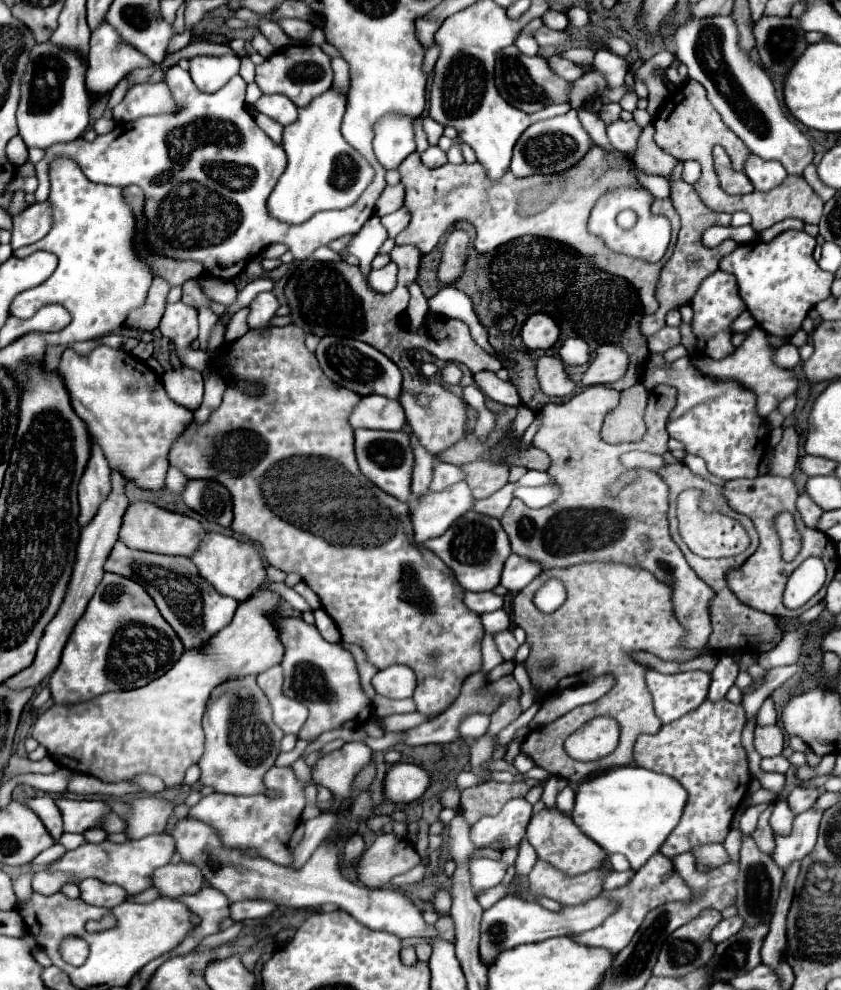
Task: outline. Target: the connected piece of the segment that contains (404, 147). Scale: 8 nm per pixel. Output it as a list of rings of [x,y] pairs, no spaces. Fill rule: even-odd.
[[[384,115],[376,125],[374,137],[378,163],[386,171],[396,171],[412,151],[416,151],[412,121],[400,115]]]

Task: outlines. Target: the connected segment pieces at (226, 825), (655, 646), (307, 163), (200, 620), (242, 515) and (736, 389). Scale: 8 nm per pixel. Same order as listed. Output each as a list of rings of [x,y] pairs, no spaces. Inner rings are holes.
[[[274,767],[266,773],[264,777],[266,787],[270,787],[272,791],[276,791],[276,797],[268,797],[268,795],[222,795],[222,793],[212,793],[200,799],[200,803],[196,803],[190,811],[188,817],[190,819],[198,819],[206,825],[210,825],[222,845],[230,847],[230,849],[258,849],[258,853],[264,859],[270,859],[278,865],[292,865],[294,857],[288,849],[288,839],[292,835],[292,831],[298,827],[300,823],[300,815],[306,807],[306,795],[304,789],[312,783],[312,781],[300,781],[294,773],[292,767]]]
[[[588,561],[562,569],[542,571],[514,597],[514,621],[526,631],[526,641],[532,645],[528,657],[528,673],[534,685],[552,691],[562,685],[570,687],[584,683],[602,673],[616,675],[616,685],[610,693],[594,703],[572,709],[564,715],[564,719],[542,727],[540,735],[528,735],[522,745],[522,751],[532,757],[536,765],[544,767],[552,775],[568,779],[570,783],[580,783],[584,777],[596,775],[598,771],[632,763],[632,747],[636,737],[640,733],[656,733],[662,727],[654,713],[653,700],[644,699],[644,667],[634,663],[628,653],[643,650],[664,660],[690,660],[697,656],[696,652],[682,646],[686,629],[682,629],[680,621],[674,617],[670,585],[658,581],[642,567],[630,567],[618,561]],[[548,577],[562,579],[568,591],[566,603],[550,615],[540,613],[532,603],[536,589]],[[648,615],[654,615],[654,623],[650,619],[650,625],[642,625],[640,621],[648,621]],[[598,715],[610,715],[620,723],[622,731],[616,751],[590,763],[572,759],[564,751],[564,741],[568,735],[572,735],[572,731]]]
[[[334,87],[314,97],[310,105],[298,109],[298,119],[284,127],[282,147],[288,155],[288,167],[278,179],[272,195],[268,197],[268,209],[272,217],[284,223],[302,223],[318,211],[346,209],[362,191],[370,185],[374,171],[368,161],[354,151],[340,133],[340,123],[346,107],[346,95]]]
[[[120,541],[114,545],[106,565],[106,571],[118,573],[122,577],[128,577],[132,581],[138,581],[150,597],[156,601],[162,617],[172,625],[172,629],[178,633],[186,649],[202,647],[214,633],[224,629],[236,609],[238,601],[232,597],[222,597],[216,593],[216,589],[198,573],[198,567],[192,563],[190,557],[174,557],[174,555],[158,555],[158,553],[146,553],[146,551],[136,551]],[[198,603],[202,603],[198,611]]]
[[[284,325],[284,327],[270,327],[270,329],[252,329],[248,335],[244,335],[244,337],[240,337],[238,341],[234,341],[234,343],[228,343],[228,345],[224,345],[224,347],[220,347],[220,349],[228,349],[228,353],[222,353],[222,355],[228,355],[228,357],[220,357],[226,365],[228,365],[228,371],[230,371],[230,375],[232,377],[236,377],[238,381],[246,381],[246,383],[258,383],[260,387],[262,387],[262,391],[260,393],[242,393],[240,391],[240,387],[236,387],[236,385],[228,385],[226,387],[226,391],[224,391],[224,399],[222,399],[222,403],[220,403],[220,407],[218,409],[214,409],[214,413],[210,415],[210,419],[204,423],[204,425],[196,425],[196,423],[192,423],[176,441],[174,441],[174,445],[172,445],[172,449],[170,449],[170,455],[168,455],[168,459],[170,459],[170,465],[174,465],[174,467],[178,467],[188,479],[212,479],[212,481],[220,481],[220,485],[222,487],[226,487],[228,489],[228,493],[230,493],[230,497],[232,497],[232,505],[234,505],[234,525],[232,525],[232,529],[236,531],[236,533],[242,533],[242,535],[248,535],[252,541],[258,541],[262,547],[264,547],[264,557],[268,555],[268,563],[272,565],[272,567],[276,567],[276,569],[280,569],[280,571],[284,571],[284,573],[296,573],[296,575],[300,575],[302,577],[302,581],[306,583],[306,585],[310,585],[312,589],[314,589],[314,593],[320,597],[320,601],[322,601],[322,607],[326,609],[326,613],[336,621],[336,625],[338,625],[338,629],[340,629],[340,633],[342,633],[342,641],[344,643],[352,643],[352,645],[358,645],[358,647],[362,647],[362,651],[364,651],[364,655],[366,655],[366,659],[368,659],[368,663],[370,665],[374,665],[376,669],[386,669],[388,665],[396,665],[396,663],[400,663],[400,665],[406,665],[406,667],[410,667],[414,673],[416,673],[416,677],[418,677],[418,685],[416,685],[416,697],[414,697],[414,701],[416,701],[416,707],[418,707],[418,713],[422,713],[422,715],[428,715],[428,717],[436,717],[436,715],[440,715],[446,707],[450,707],[456,699],[458,699],[458,695],[460,695],[460,689],[462,689],[462,683],[466,681],[466,677],[470,677],[472,673],[476,673],[476,671],[480,671],[482,669],[482,653],[480,653],[480,641],[482,641],[482,637],[484,637],[484,627],[482,627],[482,619],[480,619],[480,615],[476,615],[476,613],[472,613],[472,611],[468,611],[466,609],[466,605],[464,605],[464,601],[462,601],[462,597],[464,597],[464,589],[456,583],[456,577],[454,577],[454,573],[432,553],[432,551],[428,551],[426,547],[422,547],[422,545],[418,545],[418,543],[414,543],[414,539],[412,539],[412,523],[410,523],[410,519],[408,519],[408,503],[402,503],[402,501],[398,501],[396,497],[392,497],[392,495],[388,495],[388,493],[384,493],[384,491],[380,491],[376,485],[372,485],[360,471],[358,471],[358,463],[356,463],[356,457],[354,457],[354,435],[352,435],[352,427],[348,425],[348,413],[352,411],[352,407],[360,401],[360,395],[358,393],[354,393],[354,391],[350,391],[350,389],[342,389],[340,385],[334,385],[334,381],[330,381],[324,373],[322,373],[322,369],[320,369],[320,365],[318,365],[318,359],[306,349],[306,345],[304,345],[304,339],[306,339],[306,333],[300,329],[300,327],[296,327],[296,325]]]
[[[688,357],[676,359],[672,363],[662,361],[660,365],[649,364],[642,377],[642,384],[648,391],[661,383],[677,389],[676,407],[668,417],[666,431],[672,439],[680,441],[686,453],[698,455],[706,461],[708,471],[724,481],[758,475],[758,463],[765,455],[768,445],[766,423],[756,413],[754,393],[740,387],[734,381],[712,381],[698,371],[694,371]]]

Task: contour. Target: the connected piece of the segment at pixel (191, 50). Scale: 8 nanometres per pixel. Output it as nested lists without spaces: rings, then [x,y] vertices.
[[[192,41],[188,46],[181,49],[176,53],[172,53],[172,55],[168,55],[168,61],[164,61],[164,63],[158,63],[158,67],[162,69],[162,71],[166,71],[166,69],[170,69],[170,67],[174,67],[178,61],[182,58],[191,59],[192,57],[198,55],[224,55],[224,54],[232,54],[235,53],[229,45],[220,45],[208,43],[207,41]]]

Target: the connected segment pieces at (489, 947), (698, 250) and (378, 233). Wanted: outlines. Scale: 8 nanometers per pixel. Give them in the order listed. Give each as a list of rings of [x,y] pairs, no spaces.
[[[508,895],[504,899],[500,899],[498,903],[494,903],[490,909],[484,911],[482,915],[482,927],[480,927],[480,957],[486,965],[490,965],[498,953],[512,949],[516,945],[522,943],[538,943],[556,935],[572,935],[572,933],[584,933],[588,929],[598,927],[606,915],[610,915],[610,911],[614,909],[614,905],[610,905],[610,901],[596,897],[590,899],[582,905],[574,905],[574,907],[562,907],[558,913],[548,911],[544,907],[540,907],[538,903],[532,901],[524,901],[516,895]]]
[[[670,181],[670,187],[672,187],[672,203],[674,203],[674,209],[678,211],[680,219],[682,219],[682,229],[680,229],[680,235],[678,235],[678,243],[676,243],[676,249],[674,249],[674,255],[670,257],[670,261],[664,265],[662,273],[660,273],[660,281],[658,281],[658,289],[656,289],[656,297],[658,297],[659,308],[657,310],[657,316],[663,319],[665,315],[672,309],[684,305],[684,303],[690,303],[692,295],[696,293],[698,285],[702,283],[702,279],[706,279],[710,273],[714,273],[720,265],[720,259],[726,255],[726,253],[732,253],[738,243],[732,241],[732,239],[726,239],[724,243],[720,243],[718,247],[710,249],[706,245],[702,245],[702,233],[710,227],[710,225],[730,225],[730,215],[728,213],[716,213],[716,211],[710,211],[702,201],[700,197],[694,193],[692,185],[684,183],[684,181]]]
[[[374,215],[370,221],[366,221],[366,225],[354,235],[352,243],[348,245],[346,253],[342,253],[342,259],[346,255],[356,255],[360,259],[360,267],[362,267],[362,275],[368,279],[372,267],[370,263],[374,261],[374,257],[378,255],[378,249],[382,247],[382,243],[388,239],[388,231],[384,229],[384,225],[380,223],[380,217]]]

